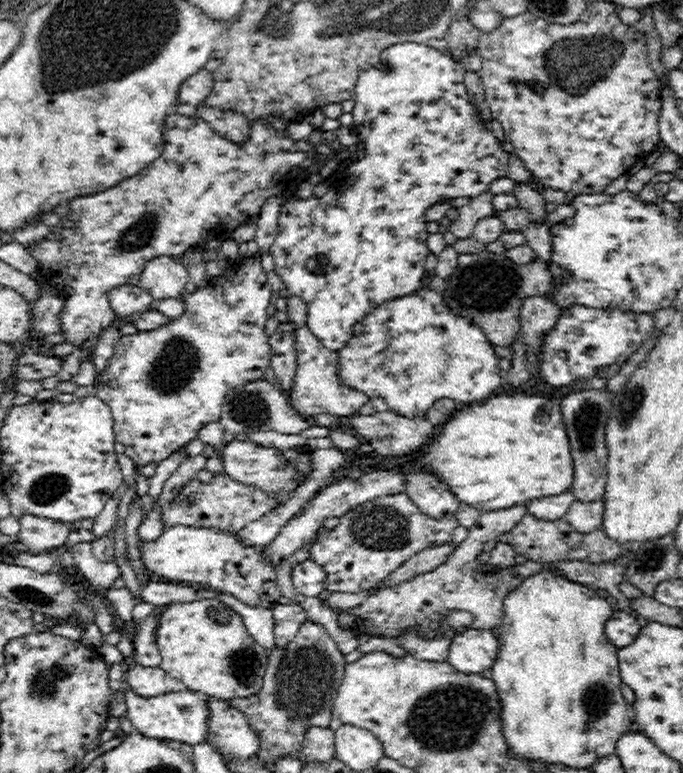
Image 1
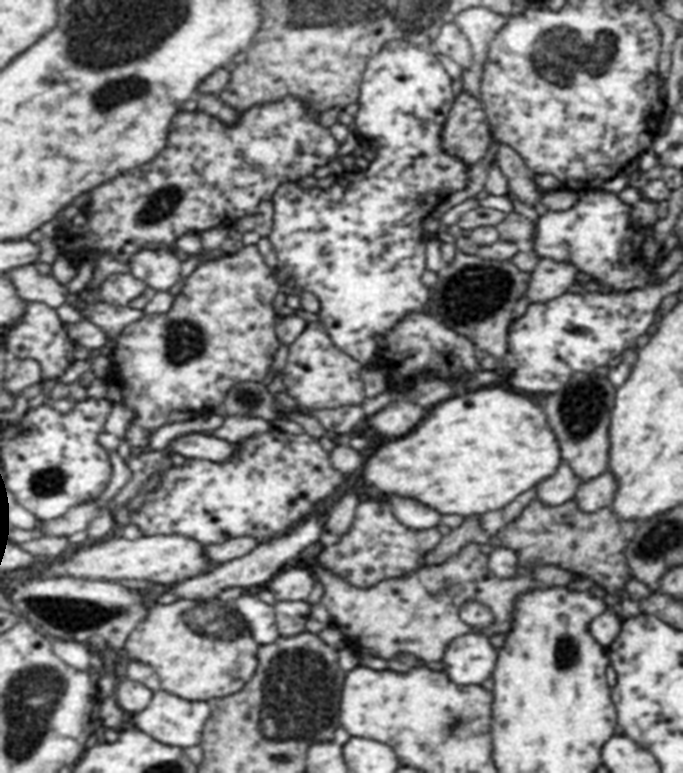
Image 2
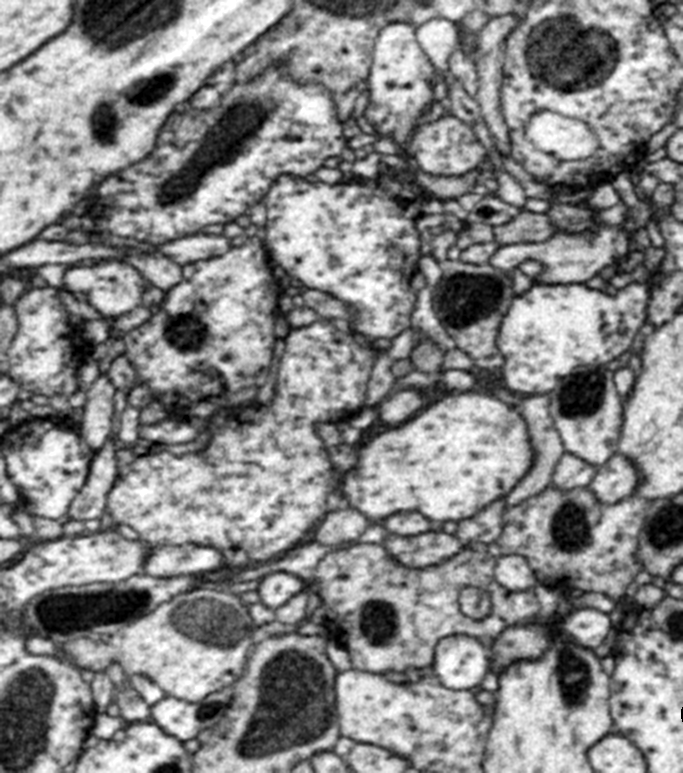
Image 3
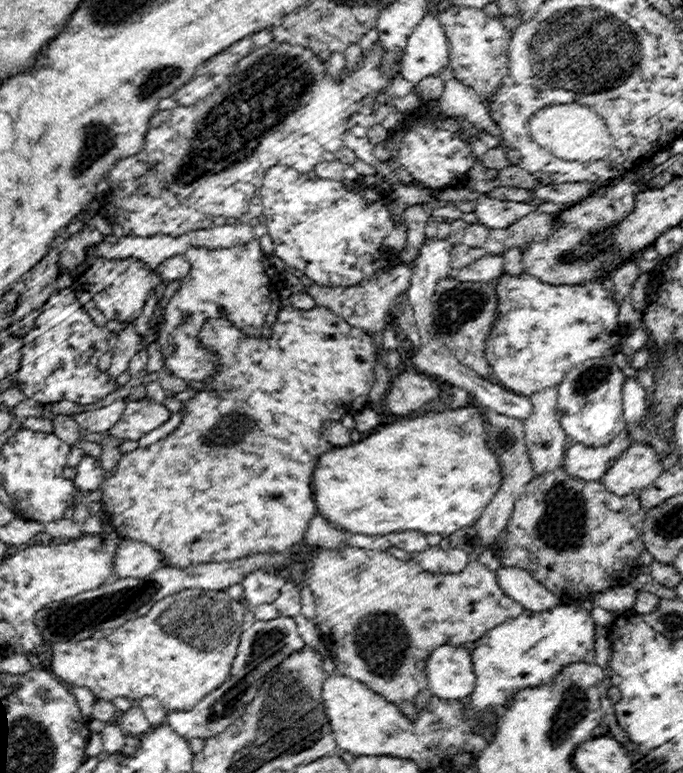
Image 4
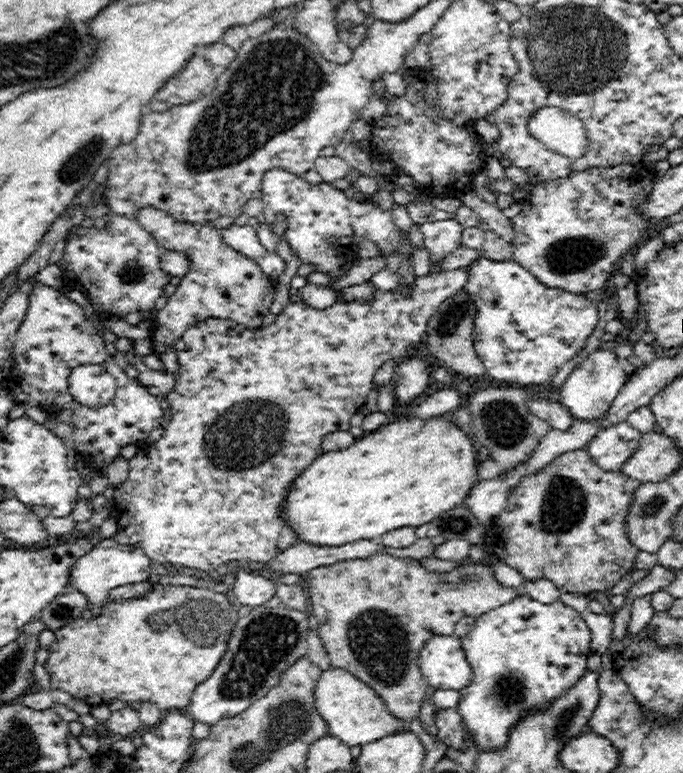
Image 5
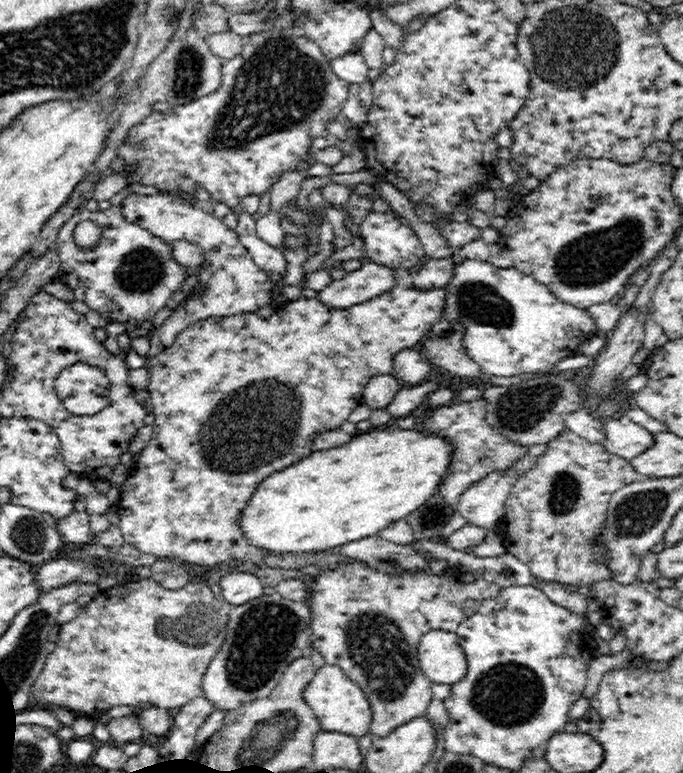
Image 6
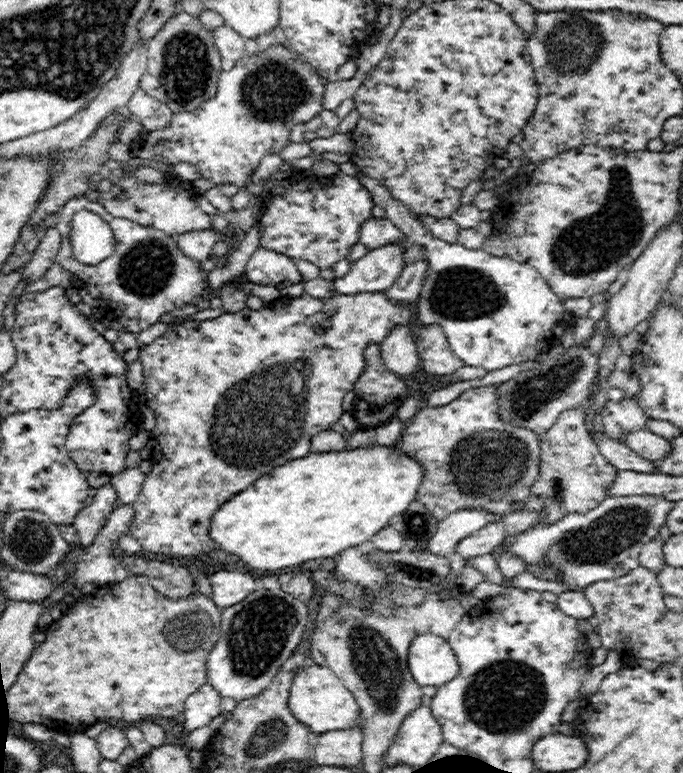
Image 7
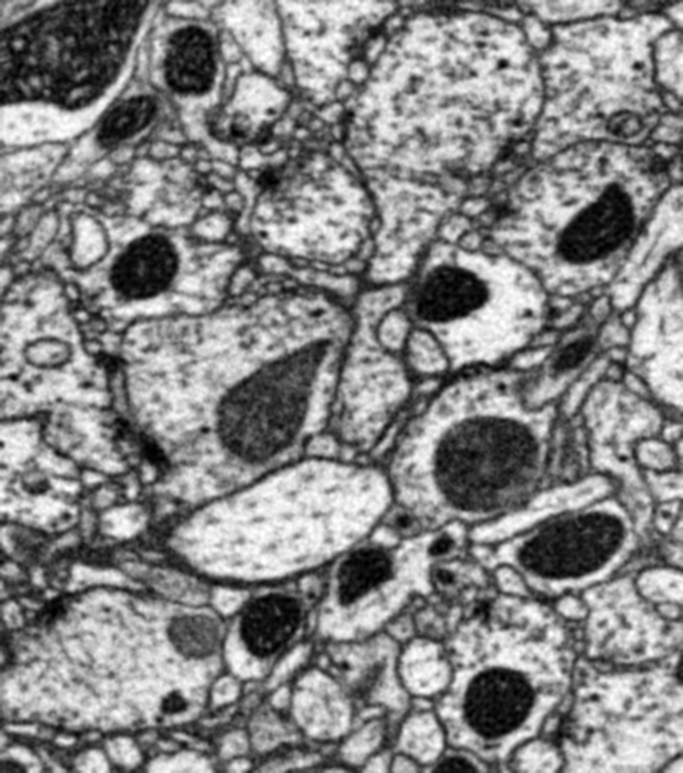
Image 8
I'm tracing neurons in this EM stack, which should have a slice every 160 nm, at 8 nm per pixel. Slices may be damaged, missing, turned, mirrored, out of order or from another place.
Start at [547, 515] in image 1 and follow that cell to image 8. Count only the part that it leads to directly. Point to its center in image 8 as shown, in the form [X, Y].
[657, 455]

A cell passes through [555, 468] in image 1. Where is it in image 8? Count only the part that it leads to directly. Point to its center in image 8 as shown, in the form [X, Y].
[302, 519]

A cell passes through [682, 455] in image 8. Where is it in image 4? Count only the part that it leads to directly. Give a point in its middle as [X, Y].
[639, 465]

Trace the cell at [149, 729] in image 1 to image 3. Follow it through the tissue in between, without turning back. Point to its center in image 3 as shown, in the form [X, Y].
[184, 720]

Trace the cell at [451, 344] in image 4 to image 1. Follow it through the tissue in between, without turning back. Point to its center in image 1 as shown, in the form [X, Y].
[488, 288]

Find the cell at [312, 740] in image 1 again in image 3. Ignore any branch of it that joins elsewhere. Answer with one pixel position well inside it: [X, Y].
[333, 771]

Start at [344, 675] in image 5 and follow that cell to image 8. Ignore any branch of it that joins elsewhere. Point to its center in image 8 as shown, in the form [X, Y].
[320, 706]

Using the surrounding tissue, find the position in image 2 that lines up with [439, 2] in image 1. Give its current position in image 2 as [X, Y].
[434, 10]

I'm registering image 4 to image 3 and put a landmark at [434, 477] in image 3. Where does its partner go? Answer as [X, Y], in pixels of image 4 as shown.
[439, 485]

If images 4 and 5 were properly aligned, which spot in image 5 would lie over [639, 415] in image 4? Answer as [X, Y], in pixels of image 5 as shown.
[640, 413]

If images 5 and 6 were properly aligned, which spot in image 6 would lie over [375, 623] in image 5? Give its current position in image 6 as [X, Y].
[377, 619]

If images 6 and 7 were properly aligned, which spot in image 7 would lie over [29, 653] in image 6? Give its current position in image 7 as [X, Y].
[21, 655]

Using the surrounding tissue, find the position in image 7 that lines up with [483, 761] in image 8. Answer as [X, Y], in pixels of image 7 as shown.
[488, 753]

